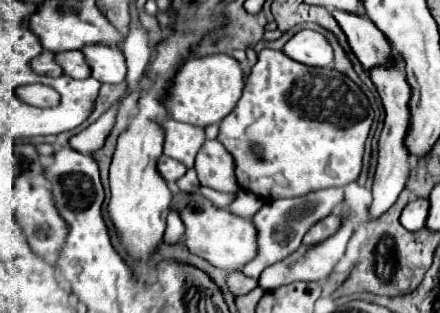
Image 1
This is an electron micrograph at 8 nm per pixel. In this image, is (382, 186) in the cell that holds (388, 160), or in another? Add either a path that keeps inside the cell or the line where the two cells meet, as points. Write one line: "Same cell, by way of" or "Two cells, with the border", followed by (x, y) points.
Same cell, by way of (384, 173)

